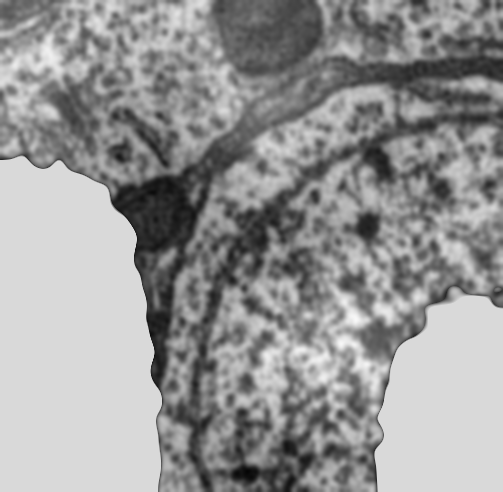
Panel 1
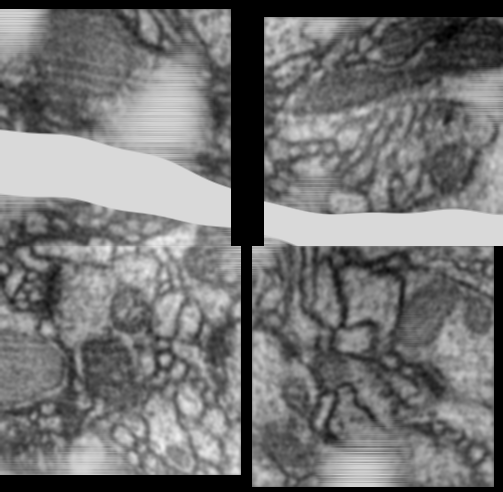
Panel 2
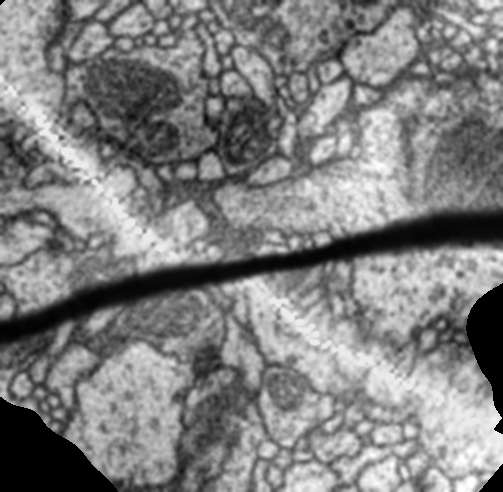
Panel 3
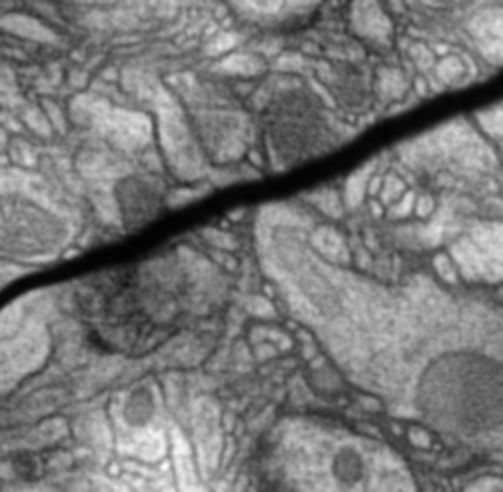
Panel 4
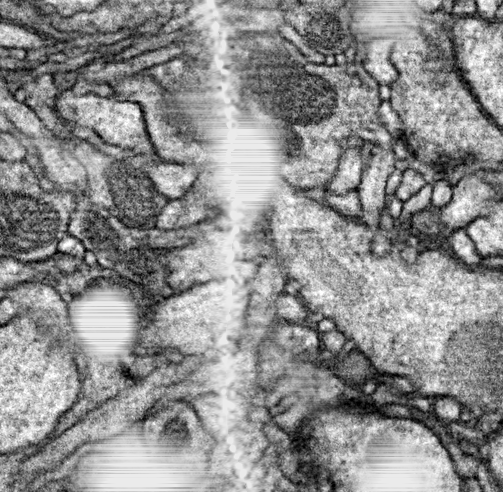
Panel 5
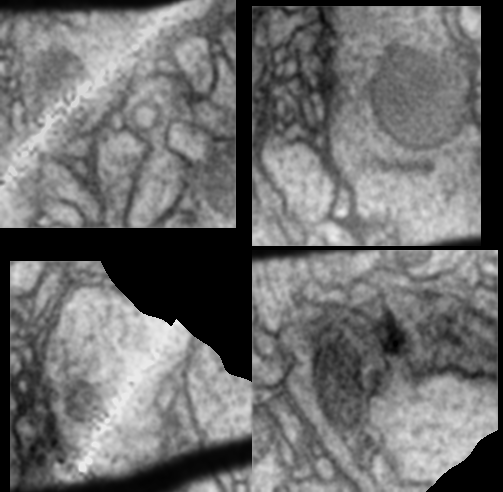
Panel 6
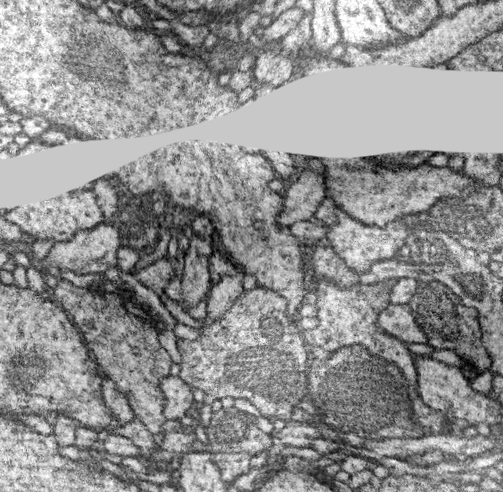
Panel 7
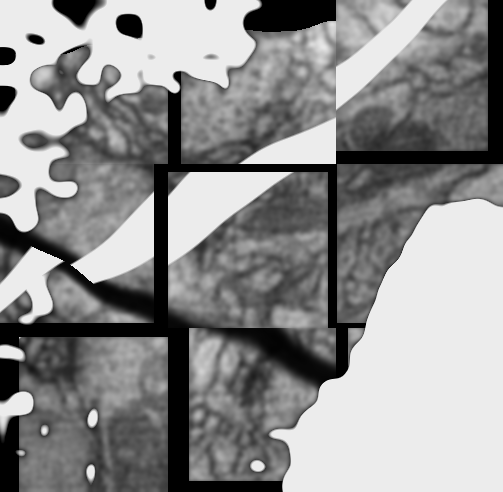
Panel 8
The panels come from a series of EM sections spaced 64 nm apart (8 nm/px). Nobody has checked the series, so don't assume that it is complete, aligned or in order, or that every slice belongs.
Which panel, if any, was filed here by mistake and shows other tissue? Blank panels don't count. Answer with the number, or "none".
1

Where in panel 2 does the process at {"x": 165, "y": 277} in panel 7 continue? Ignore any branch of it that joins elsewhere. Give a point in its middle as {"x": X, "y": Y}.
{"x": 150, "y": 246}

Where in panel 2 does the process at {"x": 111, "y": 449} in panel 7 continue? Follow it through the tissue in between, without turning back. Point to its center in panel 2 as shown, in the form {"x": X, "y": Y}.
{"x": 124, "y": 436}

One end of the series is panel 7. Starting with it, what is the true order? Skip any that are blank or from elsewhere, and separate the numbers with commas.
7, 5, 4, 6, 3, 8, 2

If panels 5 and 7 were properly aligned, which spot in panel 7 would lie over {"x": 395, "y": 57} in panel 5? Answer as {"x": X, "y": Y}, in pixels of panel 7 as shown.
{"x": 161, "y": 400}

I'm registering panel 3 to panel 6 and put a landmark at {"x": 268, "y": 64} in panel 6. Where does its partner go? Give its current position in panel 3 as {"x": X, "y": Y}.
{"x": 478, "y": 8}

